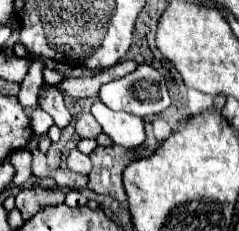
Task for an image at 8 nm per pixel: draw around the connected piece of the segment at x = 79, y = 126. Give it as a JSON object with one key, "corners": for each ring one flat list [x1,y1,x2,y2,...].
{"corners":[[80,113,80,115,74,119,74,127,76,127,76,133,78,133,80,137,96,139,96,137,102,133,102,127,96,123,96,119,94,119,90,113]]}

